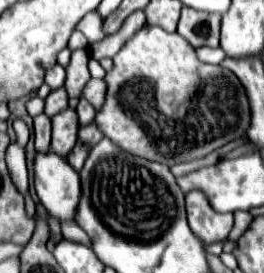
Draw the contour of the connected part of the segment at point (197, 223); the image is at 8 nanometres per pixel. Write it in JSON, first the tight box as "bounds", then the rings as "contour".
{"bounds":[185,192,233,242],"contour":[[[189,192],[185,196],[187,202],[187,220],[191,230],[205,242],[223,242],[227,240],[231,228],[233,228],[233,214],[219,214],[215,212],[203,192]]]}

